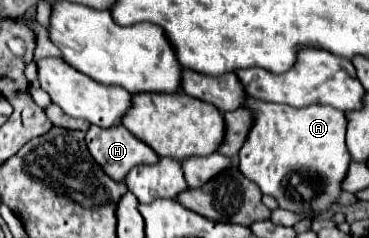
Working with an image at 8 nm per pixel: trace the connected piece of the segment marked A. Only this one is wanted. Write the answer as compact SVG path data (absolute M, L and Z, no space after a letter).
M250 98L246 108L254 110L254 126L238 154L240 158L240 172L258 184L262 194L272 196L280 208L296 212L296 214L308 214L312 220L320 218L342 194L342 180L348 174L350 166L350 156L346 150L346 114L332 108L332 106L322 106L314 104L310 108L292 108L286 104L268 104Z

